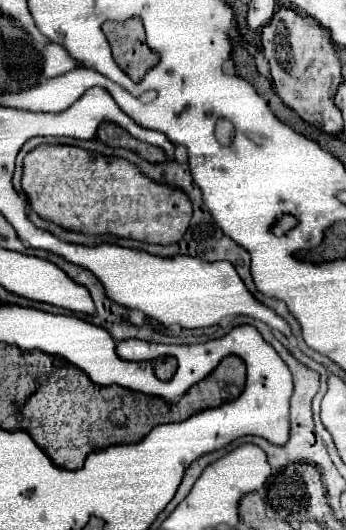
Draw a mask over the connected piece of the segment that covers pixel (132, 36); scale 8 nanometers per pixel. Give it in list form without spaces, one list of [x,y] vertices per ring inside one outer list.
[[[139,18],[125,22],[105,22],[103,34],[111,44],[117,66],[131,80],[141,80],[143,74],[159,62],[157,52],[153,52],[145,42],[145,30]]]

